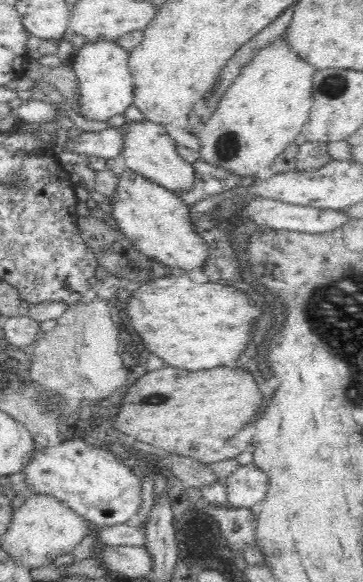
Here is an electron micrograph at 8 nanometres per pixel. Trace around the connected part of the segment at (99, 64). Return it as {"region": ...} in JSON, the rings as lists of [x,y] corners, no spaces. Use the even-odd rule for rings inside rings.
{"region":[[[114,40],[103,42],[85,42],[73,58],[71,65],[79,80],[79,113],[91,121],[106,122],[113,116],[123,115],[133,106],[133,75],[129,70],[129,50],[121,48]]]}

